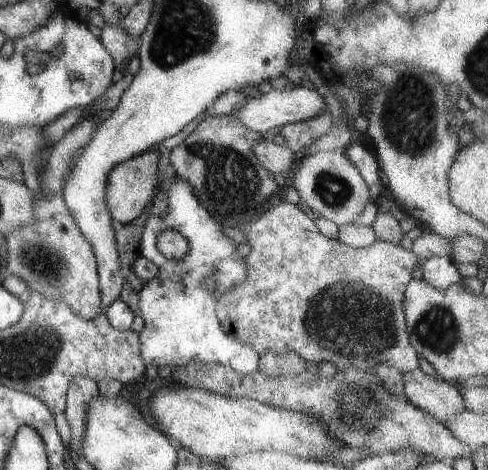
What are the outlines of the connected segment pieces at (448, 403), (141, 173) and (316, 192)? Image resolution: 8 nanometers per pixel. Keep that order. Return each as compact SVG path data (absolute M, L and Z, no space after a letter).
M418 367L414 370L406 371L403 374L403 394L404 398L410 401L419 409L425 410L438 422L444 422L447 418L462 412L465 408L463 396L456 389L453 383L440 379L438 376L428 376Z
M146 149L143 153L122 161L110 171L107 176L105 199L115 225L121 226L132 222L151 204L158 188L159 153L157 150Z
M336 148L331 151L320 151L312 156L306 156L307 151L303 154L304 158L298 157L294 170L291 172L288 184L293 185L299 192L299 198L302 202L317 212L318 216L327 218L337 224L339 227L350 225L360 214L368 207L368 201L371 199L368 185L358 172L357 166L350 162L350 159L343 153L344 148Z

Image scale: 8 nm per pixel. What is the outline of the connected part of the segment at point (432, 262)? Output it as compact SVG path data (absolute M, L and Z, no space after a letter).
M450 255L427 258L420 264L420 270L422 270L423 279L437 289L446 290L461 280L458 264Z

